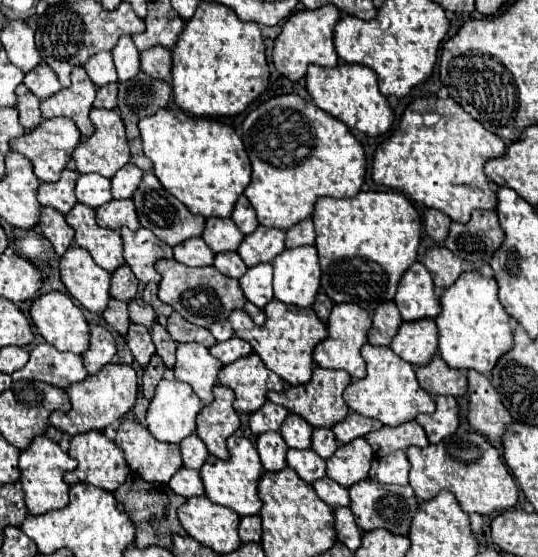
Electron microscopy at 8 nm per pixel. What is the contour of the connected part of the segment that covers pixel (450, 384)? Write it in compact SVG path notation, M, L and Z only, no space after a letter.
M438 353L432 357L430 365L426 363L422 367L416 367L416 377L420 381L420 387L430 395L460 397L466 393L466 371L448 367Z

